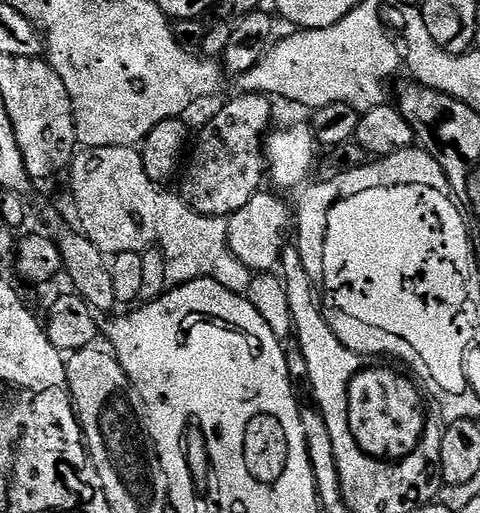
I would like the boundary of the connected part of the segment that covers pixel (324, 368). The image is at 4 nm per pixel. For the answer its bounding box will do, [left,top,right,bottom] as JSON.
[280,245,364,433]

